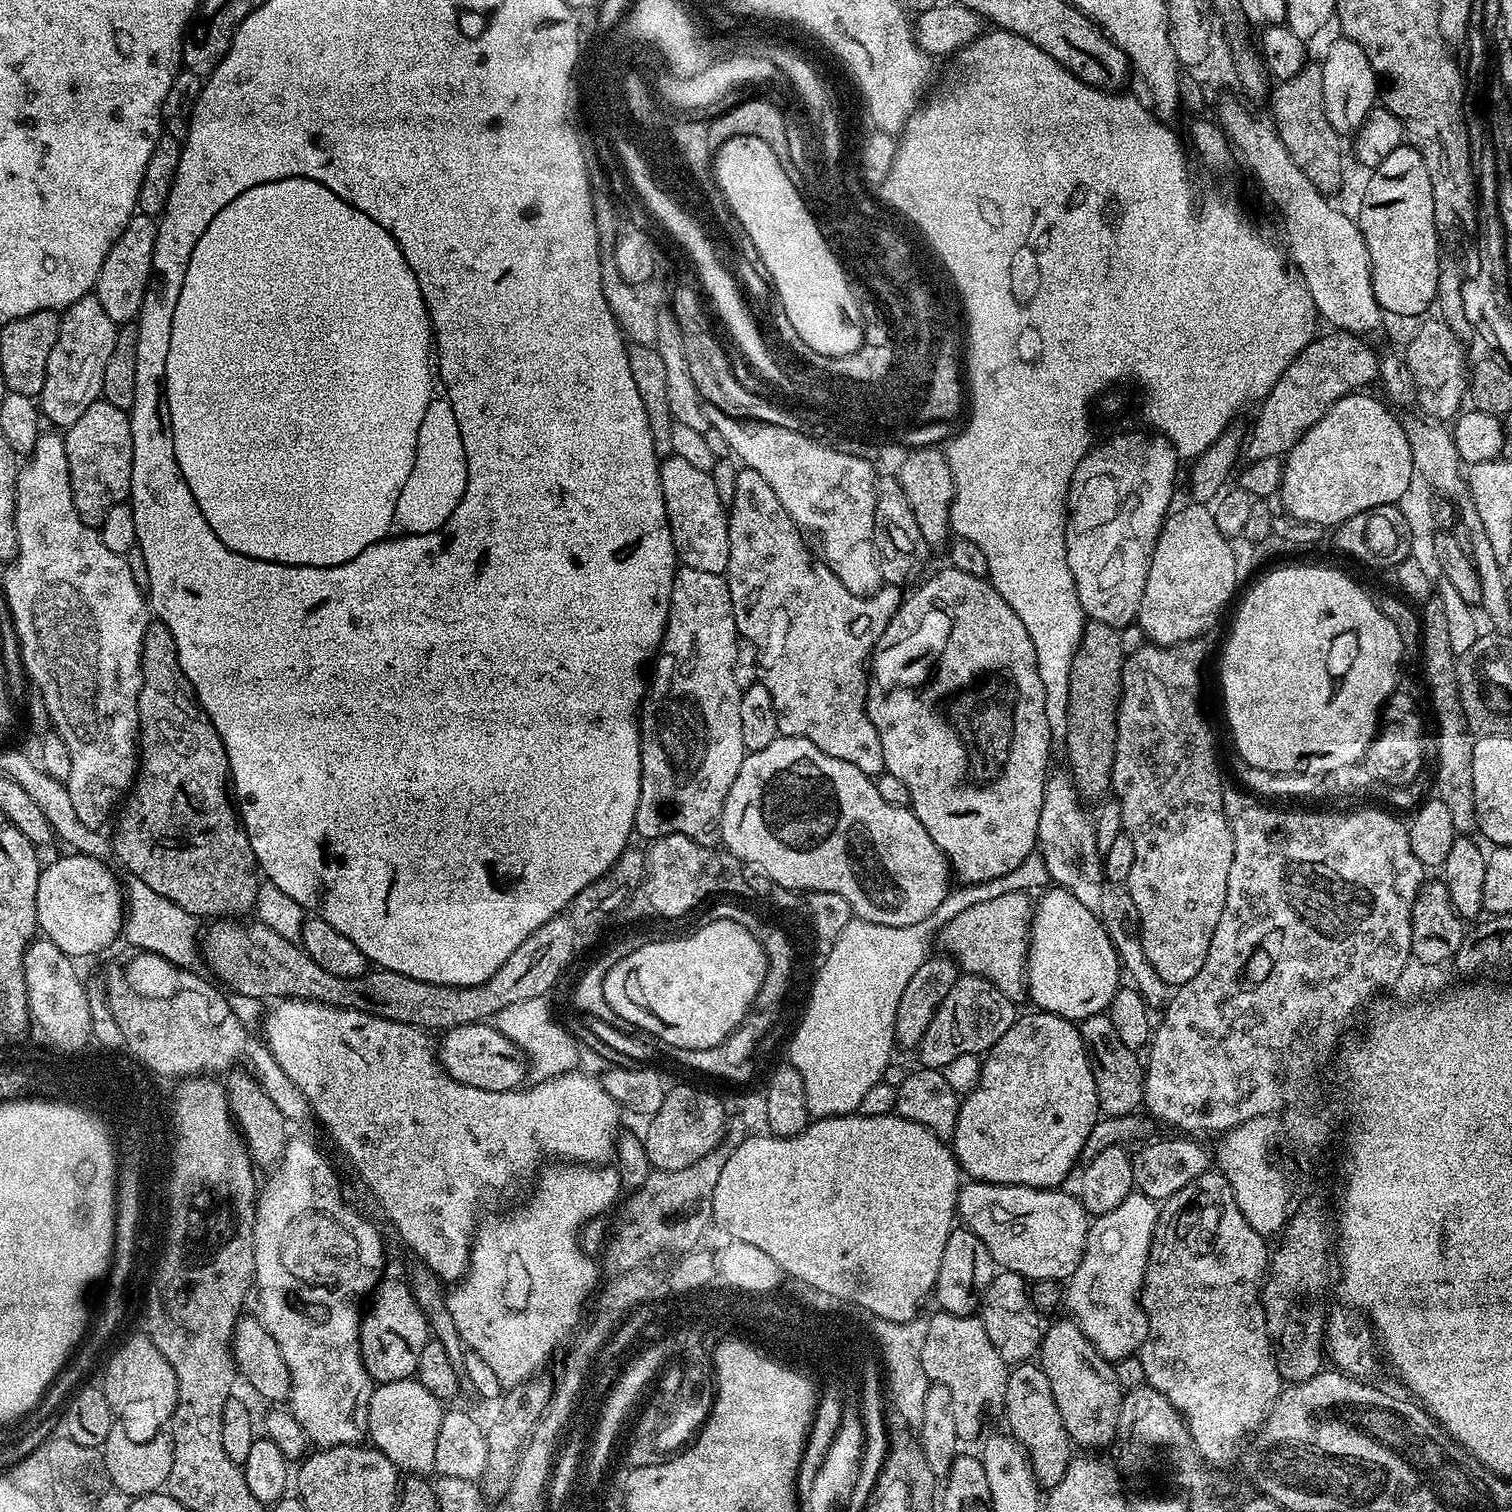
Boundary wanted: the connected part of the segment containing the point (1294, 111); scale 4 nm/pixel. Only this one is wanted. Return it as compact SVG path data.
M1305 63L1304 69L1294 74L1294 78L1279 81L1271 89L1271 100L1270 120L1276 133L1282 138L1288 156L1294 158L1298 170L1302 170L1302 174L1310 178L1310 182L1321 194L1329 198L1335 197L1335 192L1344 180L1344 160L1340 157L1341 137L1326 118L1320 64Z

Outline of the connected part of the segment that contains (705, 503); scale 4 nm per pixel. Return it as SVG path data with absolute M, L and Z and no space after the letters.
M671 455L661 463L660 485L677 561L686 568L724 576L730 562L728 514L726 505L719 501L712 473L697 470L686 458Z

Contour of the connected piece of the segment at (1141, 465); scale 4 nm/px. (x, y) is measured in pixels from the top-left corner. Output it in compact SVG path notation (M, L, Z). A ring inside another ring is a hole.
M1157 434L1153 439L1141 436L1112 438L1112 444L1078 462L1068 491L1064 541L1066 562L1074 578L1078 602L1089 621L1097 620L1121 630L1139 617L1142 590L1146 590L1146 574L1150 574L1150 558L1173 507L1176 463L1176 448L1163 434Z

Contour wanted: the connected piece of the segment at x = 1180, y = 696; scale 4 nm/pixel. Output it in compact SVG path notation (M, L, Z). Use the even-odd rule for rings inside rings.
M1197 638L1181 644L1161 646L1151 642L1137 650L1124 662L1121 674L1120 704L1117 706L1117 749L1114 750L1114 766L1112 772L1111 791L1120 792L1118 801L1121 806L1121 822L1123 835L1134 842L1134 866L1130 866L1126 885L1138 910L1139 934L1142 950L1157 971L1162 982L1169 986L1179 986L1190 982L1198 970L1202 970L1202 962L1206 962L1206 954L1210 950L1210 938L1214 938L1214 930L1218 930L1218 918L1222 918L1222 910L1226 906L1228 891L1226 881L1230 879L1230 862L1234 862L1234 838L1230 819L1223 812L1223 790L1226 787L1224 776L1220 773L1220 756L1216 753L1216 736L1200 709L1200 667L1208 656L1207 639Z

